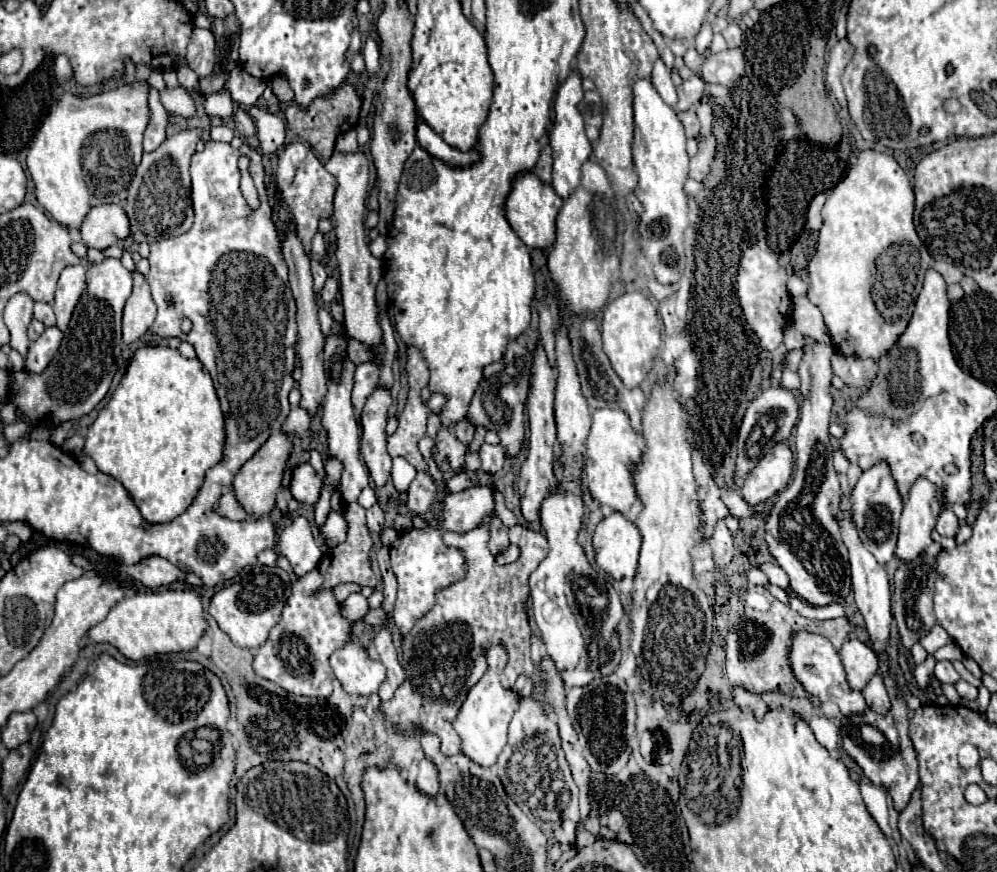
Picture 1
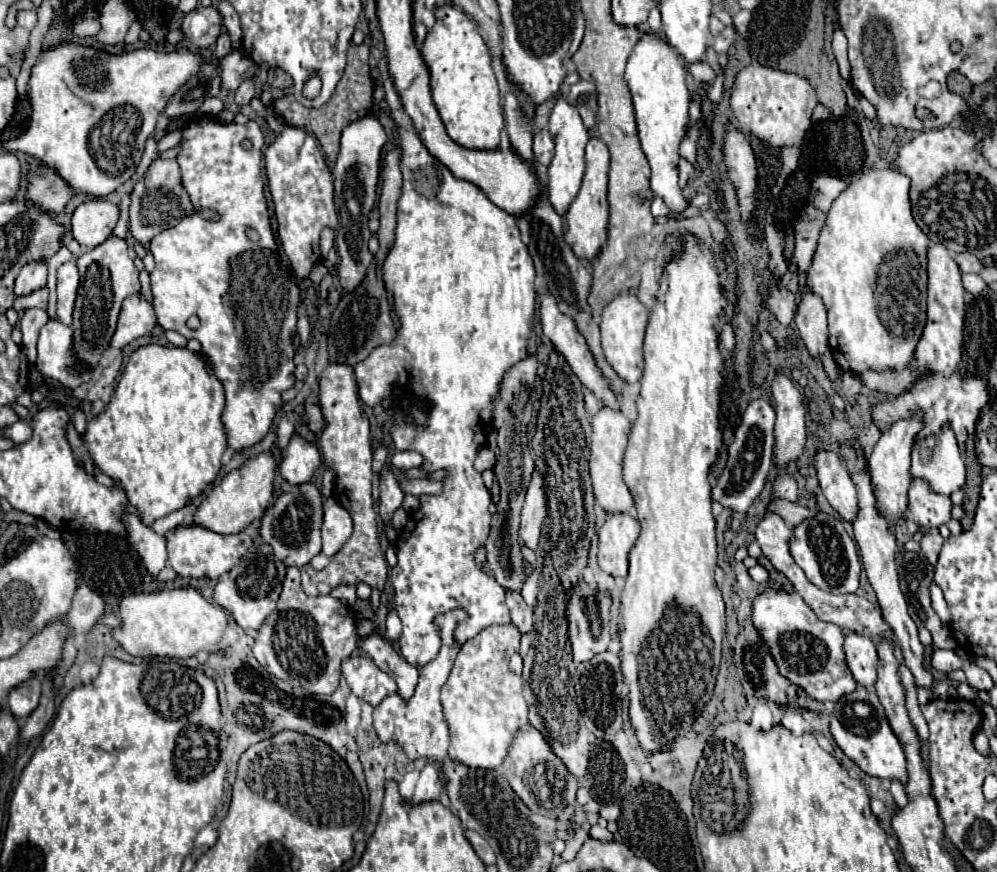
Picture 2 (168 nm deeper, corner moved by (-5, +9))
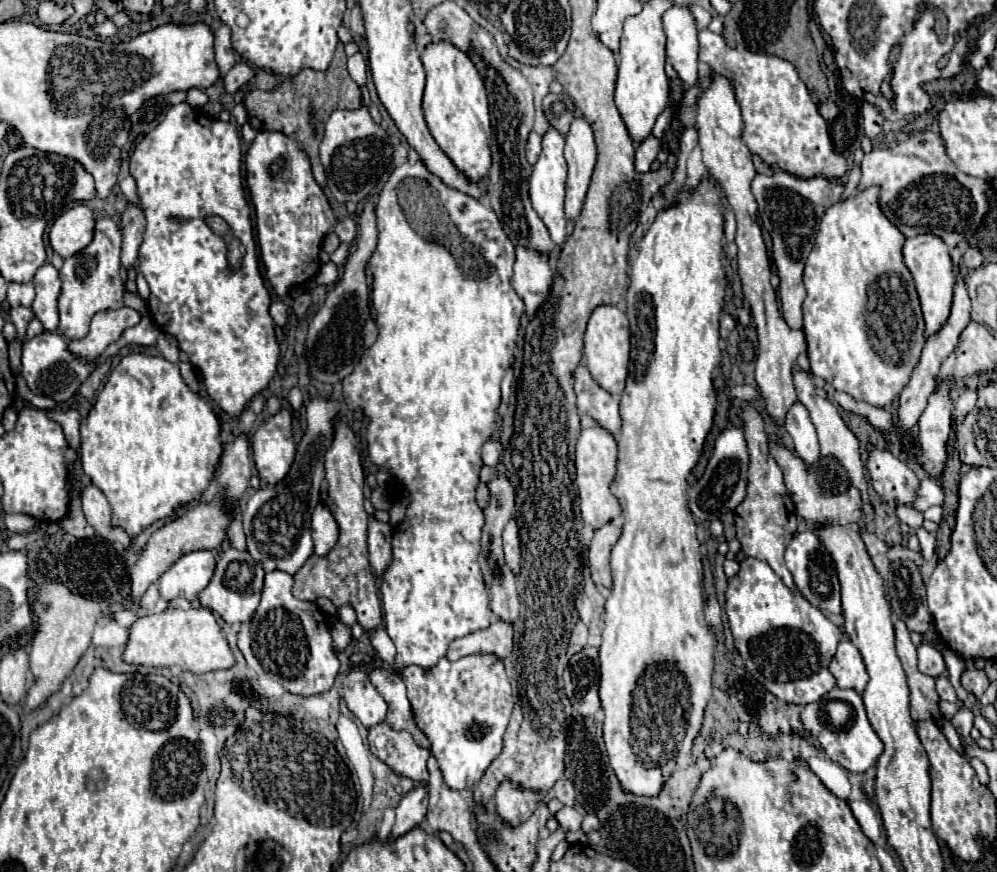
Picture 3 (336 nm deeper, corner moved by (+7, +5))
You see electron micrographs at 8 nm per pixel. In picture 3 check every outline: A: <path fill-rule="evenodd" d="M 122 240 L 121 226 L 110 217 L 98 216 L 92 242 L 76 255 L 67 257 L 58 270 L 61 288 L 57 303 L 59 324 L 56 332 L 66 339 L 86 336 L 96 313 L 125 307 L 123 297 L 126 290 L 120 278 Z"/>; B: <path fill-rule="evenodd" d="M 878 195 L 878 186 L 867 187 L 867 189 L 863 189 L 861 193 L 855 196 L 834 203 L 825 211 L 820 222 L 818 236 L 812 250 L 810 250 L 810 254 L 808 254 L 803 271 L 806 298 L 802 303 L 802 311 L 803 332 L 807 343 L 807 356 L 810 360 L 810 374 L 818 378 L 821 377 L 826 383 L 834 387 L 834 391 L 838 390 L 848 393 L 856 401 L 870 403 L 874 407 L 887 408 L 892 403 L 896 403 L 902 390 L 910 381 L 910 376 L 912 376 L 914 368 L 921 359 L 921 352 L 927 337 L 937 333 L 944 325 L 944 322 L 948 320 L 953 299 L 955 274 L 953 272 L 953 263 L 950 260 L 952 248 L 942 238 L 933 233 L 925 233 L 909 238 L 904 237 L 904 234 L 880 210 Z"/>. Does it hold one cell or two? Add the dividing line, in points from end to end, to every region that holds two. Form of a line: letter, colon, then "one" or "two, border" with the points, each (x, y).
A: one
B: two, border (907, 238), (901, 247), (902, 260), (915, 286), (924, 322), (924, 336), (926, 338)

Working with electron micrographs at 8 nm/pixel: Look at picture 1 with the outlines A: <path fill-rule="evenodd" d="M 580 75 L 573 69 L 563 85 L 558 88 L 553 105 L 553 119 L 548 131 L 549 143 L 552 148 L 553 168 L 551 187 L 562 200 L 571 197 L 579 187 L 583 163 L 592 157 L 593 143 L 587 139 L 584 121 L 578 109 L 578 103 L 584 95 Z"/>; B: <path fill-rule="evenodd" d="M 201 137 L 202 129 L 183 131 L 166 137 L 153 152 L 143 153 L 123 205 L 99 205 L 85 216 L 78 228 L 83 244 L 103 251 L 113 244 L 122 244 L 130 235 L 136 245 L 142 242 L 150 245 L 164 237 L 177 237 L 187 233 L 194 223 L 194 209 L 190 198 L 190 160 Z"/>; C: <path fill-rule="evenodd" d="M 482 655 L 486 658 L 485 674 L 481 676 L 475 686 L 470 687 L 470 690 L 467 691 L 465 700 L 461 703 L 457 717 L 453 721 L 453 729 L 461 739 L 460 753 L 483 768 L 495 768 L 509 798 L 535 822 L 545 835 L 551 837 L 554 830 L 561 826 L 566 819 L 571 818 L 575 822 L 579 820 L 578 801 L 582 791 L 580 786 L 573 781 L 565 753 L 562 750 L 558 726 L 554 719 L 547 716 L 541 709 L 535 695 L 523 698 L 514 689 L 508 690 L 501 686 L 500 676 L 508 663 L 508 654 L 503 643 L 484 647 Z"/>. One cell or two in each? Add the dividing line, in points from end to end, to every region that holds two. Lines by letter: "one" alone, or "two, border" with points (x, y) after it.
A: one
B: two, border (123, 205), (125, 216), (129, 223), (130, 234)
C: two, border (520, 697), (518, 707), (508, 724), (507, 739), (496, 759), (495, 767)

